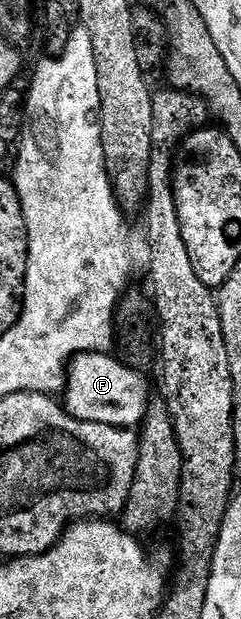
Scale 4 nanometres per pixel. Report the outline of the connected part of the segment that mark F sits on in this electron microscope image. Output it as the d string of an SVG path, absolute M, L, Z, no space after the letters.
M110 352L75 354L68 363L64 387L64 405L67 414L76 420L88 420L109 426L141 427L152 395L150 386L141 378L139 371L127 366L125 361L113 358Z

